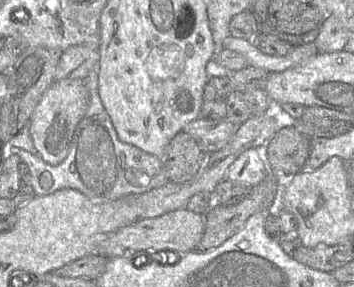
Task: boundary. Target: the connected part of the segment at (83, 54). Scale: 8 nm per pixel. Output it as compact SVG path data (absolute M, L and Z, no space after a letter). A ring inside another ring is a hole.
M72 45L66 48L56 68L54 81L63 79L85 79L93 68L98 68L100 50L86 45Z

